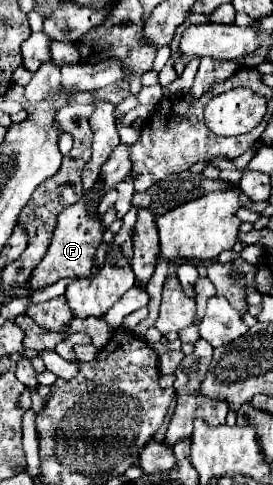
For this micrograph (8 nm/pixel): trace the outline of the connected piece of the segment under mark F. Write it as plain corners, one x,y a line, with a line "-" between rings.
83,196
81,202
65,208
57,216
57,224
53,228
49,250
47,250
45,258
37,264
37,270
33,270
33,274
31,274
31,280
29,280
31,290
51,286
51,284
59,282
61,278
87,278
87,276
91,276
93,254
97,252
97,246
101,244
105,230
101,230
99,218
89,218
85,214
85,210
89,210
89,202
91,200
87,196

